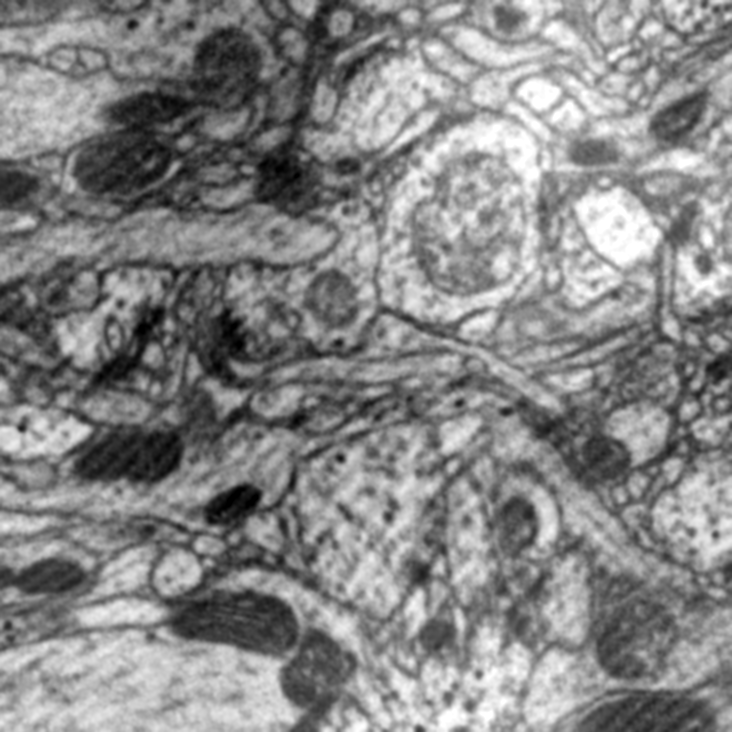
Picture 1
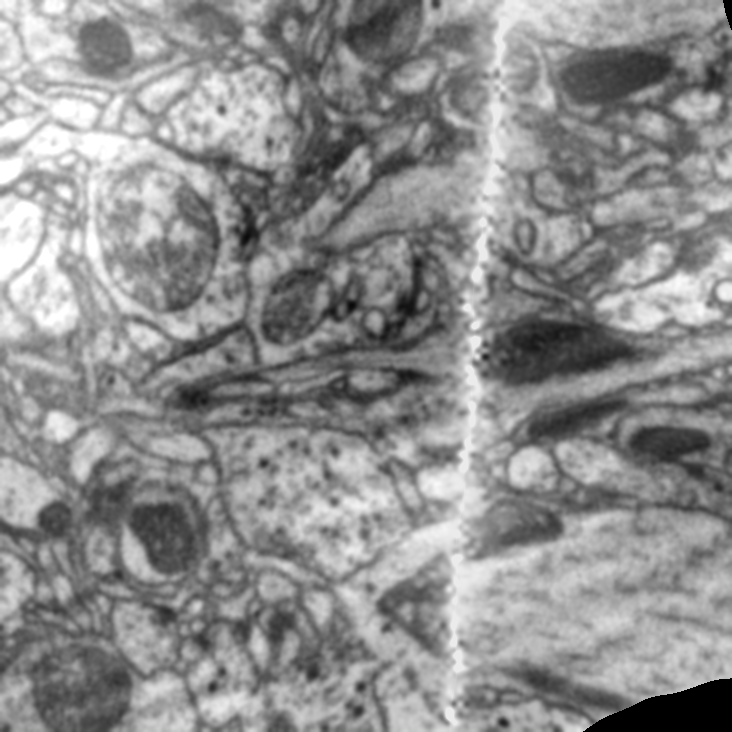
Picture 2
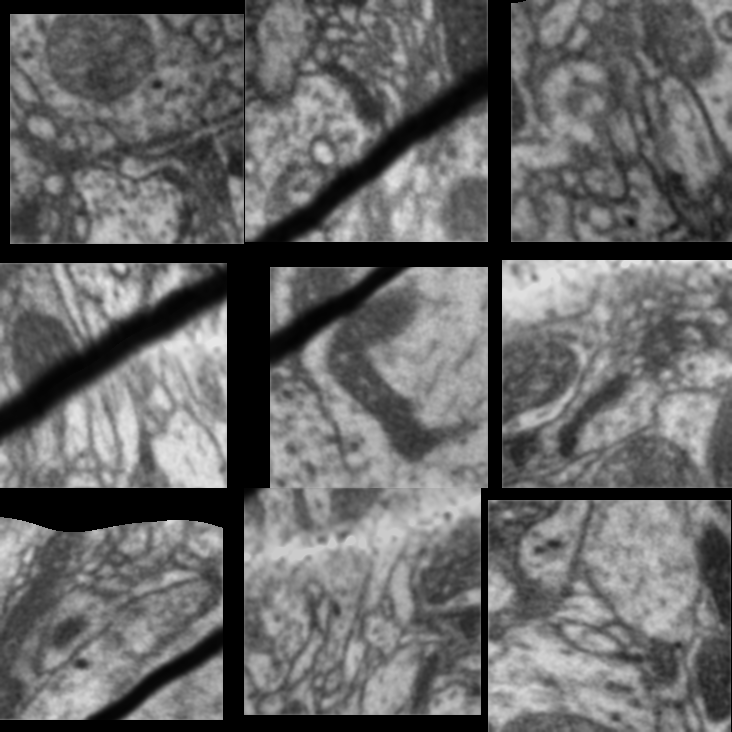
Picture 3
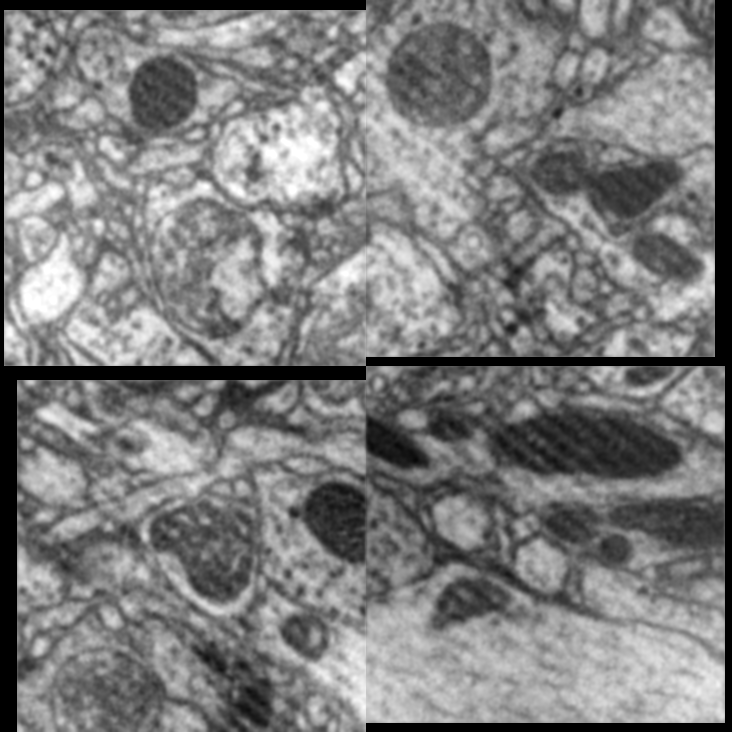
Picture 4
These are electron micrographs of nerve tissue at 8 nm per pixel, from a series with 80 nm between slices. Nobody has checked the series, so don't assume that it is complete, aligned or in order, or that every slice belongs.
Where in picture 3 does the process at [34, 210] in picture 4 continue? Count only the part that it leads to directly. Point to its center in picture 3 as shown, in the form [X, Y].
[104, 440]

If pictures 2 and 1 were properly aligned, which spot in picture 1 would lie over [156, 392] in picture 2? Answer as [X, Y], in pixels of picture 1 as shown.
[486, 366]

